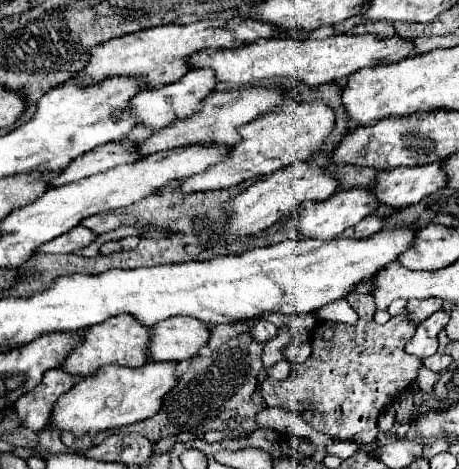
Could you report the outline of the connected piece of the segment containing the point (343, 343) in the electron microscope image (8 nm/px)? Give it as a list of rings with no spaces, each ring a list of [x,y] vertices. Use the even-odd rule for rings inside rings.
[[[350,293],[346,299],[358,311],[360,321],[356,325],[320,321],[312,335],[312,355],[308,361],[304,365],[292,365],[288,379],[276,381],[268,377],[260,387],[268,407],[298,411],[308,423],[314,413],[324,413],[326,433],[340,441],[376,427],[380,411],[412,385],[422,365],[422,359],[404,353],[404,345],[416,331],[416,325],[404,311],[386,325],[376,325],[374,315],[370,315],[370,307],[374,307],[370,295]]]

